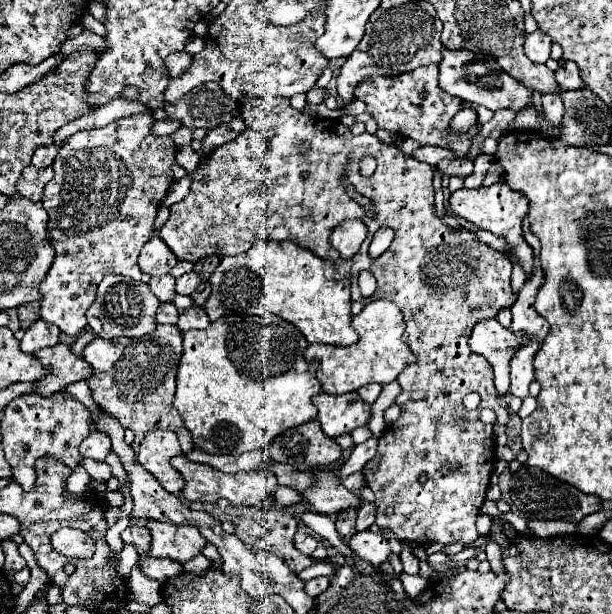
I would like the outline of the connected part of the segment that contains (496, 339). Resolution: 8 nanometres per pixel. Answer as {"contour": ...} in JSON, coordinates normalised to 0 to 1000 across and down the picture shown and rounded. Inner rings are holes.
{"contour":[[[810,520],[784,523],[768,549],[768,568],[791,578],[807,601],[807,624],[814,640],[827,643],[833,634],[833,588],[846,572],[856,542],[824,536]]]}

